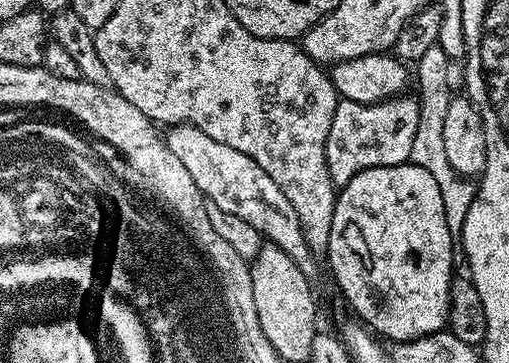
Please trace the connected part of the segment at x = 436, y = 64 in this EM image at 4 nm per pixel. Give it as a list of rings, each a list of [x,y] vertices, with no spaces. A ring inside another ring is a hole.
[[[435,44],[425,52],[424,56],[416,61],[416,82],[418,78],[418,107],[420,108],[420,124],[416,128],[416,140],[412,140],[412,152],[410,162],[413,165],[424,168],[440,184],[440,196],[444,196],[444,216],[448,220],[448,228],[454,239],[462,237],[464,218],[468,216],[468,208],[472,204],[476,193],[473,181],[467,180],[448,164],[448,156],[444,153],[444,116],[448,112],[448,104],[452,97],[450,91],[450,66],[451,59]]]

